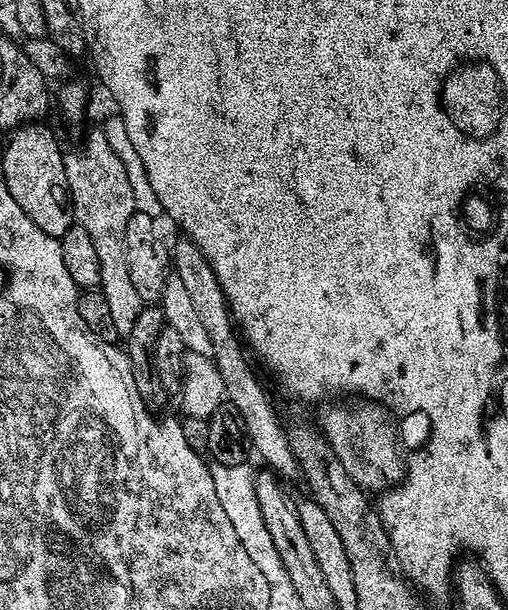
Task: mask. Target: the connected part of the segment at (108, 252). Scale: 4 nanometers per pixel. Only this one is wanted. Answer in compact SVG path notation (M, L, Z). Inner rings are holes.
M103 128L92 129L84 137L84 145L76 150L65 152L66 179L70 183L72 192L72 215L75 224L86 227L91 241L98 254L98 267L100 268L100 292L106 295L106 303L110 307L110 315L114 318L114 327L118 327L121 338L128 338L130 331L134 328L134 321L146 308L146 302L138 295L138 287L134 287L134 279L130 279L130 266L126 264L126 227L132 216L137 213L134 201L133 188L126 175L126 167L122 165L121 159L111 150L110 143L104 134Z

